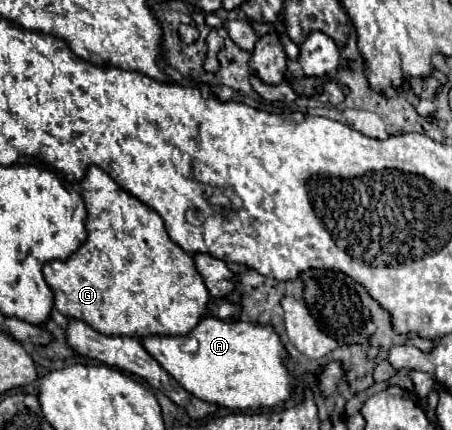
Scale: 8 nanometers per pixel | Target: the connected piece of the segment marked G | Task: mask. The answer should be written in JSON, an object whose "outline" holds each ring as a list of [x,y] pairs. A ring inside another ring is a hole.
{"outline":[[[90,166],[80,180],[80,194],[88,210],[86,242],[66,260],[44,264],[44,280],[54,294],[54,306],[68,318],[84,320],[94,330],[114,336],[146,336],[146,334],[188,334],[206,312],[208,290],[198,274],[192,256],[174,244],[166,232],[162,218],[122,190],[104,170]]]}

